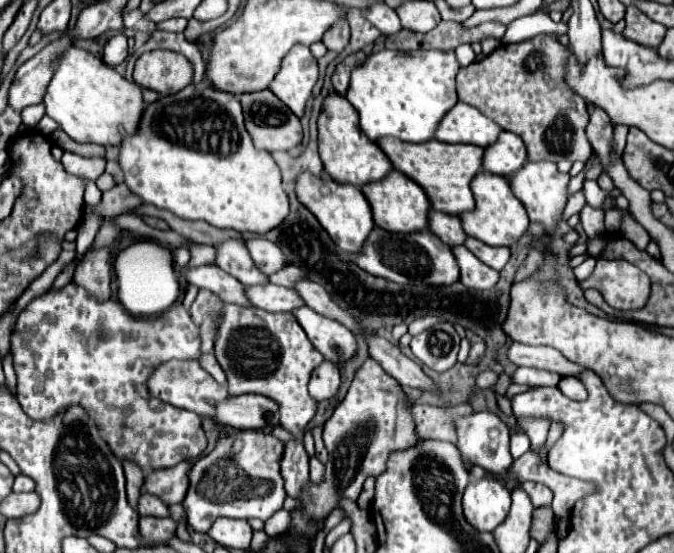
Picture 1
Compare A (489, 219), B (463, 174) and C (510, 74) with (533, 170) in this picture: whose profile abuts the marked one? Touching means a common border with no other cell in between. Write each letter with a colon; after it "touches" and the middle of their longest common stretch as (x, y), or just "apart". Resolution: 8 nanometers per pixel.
A: touches (518, 199)
B: apart
C: touches (541, 160)

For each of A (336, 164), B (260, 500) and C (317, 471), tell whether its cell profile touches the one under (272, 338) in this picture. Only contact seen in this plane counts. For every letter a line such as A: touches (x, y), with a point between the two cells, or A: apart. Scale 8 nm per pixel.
A: apart
B: touches (280, 470)
C: touches (308, 471)

